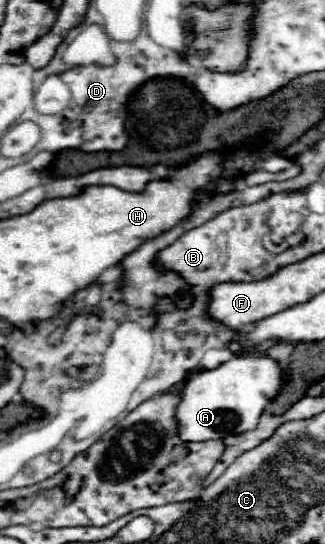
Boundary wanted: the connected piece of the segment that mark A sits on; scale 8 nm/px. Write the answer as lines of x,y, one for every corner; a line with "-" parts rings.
261,354
233,356
215,370
195,372
183,386
181,402
175,410
177,436
183,442
223,440
233,434
255,430
267,402
285,384
283,368

